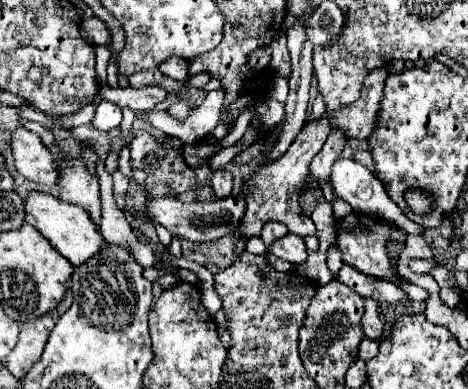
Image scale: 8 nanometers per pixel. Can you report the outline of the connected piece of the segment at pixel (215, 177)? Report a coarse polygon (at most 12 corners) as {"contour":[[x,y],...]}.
{"contour":[[230,172],[212,174],[216,198],[232,196],[234,176]]}

